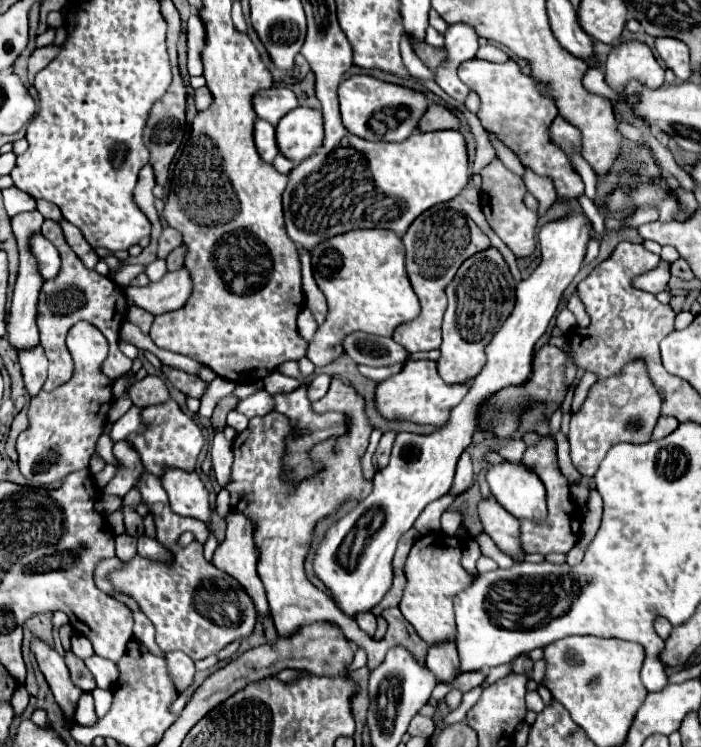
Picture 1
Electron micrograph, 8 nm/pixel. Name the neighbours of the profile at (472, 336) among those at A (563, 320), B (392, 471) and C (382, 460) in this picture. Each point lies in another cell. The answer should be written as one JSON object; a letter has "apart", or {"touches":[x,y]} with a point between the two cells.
{"A":"apart","B":{"touches":[494,334]},"C":"apart"}

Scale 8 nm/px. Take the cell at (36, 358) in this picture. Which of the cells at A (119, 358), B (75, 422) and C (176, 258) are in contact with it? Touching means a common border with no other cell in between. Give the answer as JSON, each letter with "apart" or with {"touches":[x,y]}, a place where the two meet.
{"A":{"touches":[46,361]},"B":{"touches":[37,395]},"C":"apart"}

